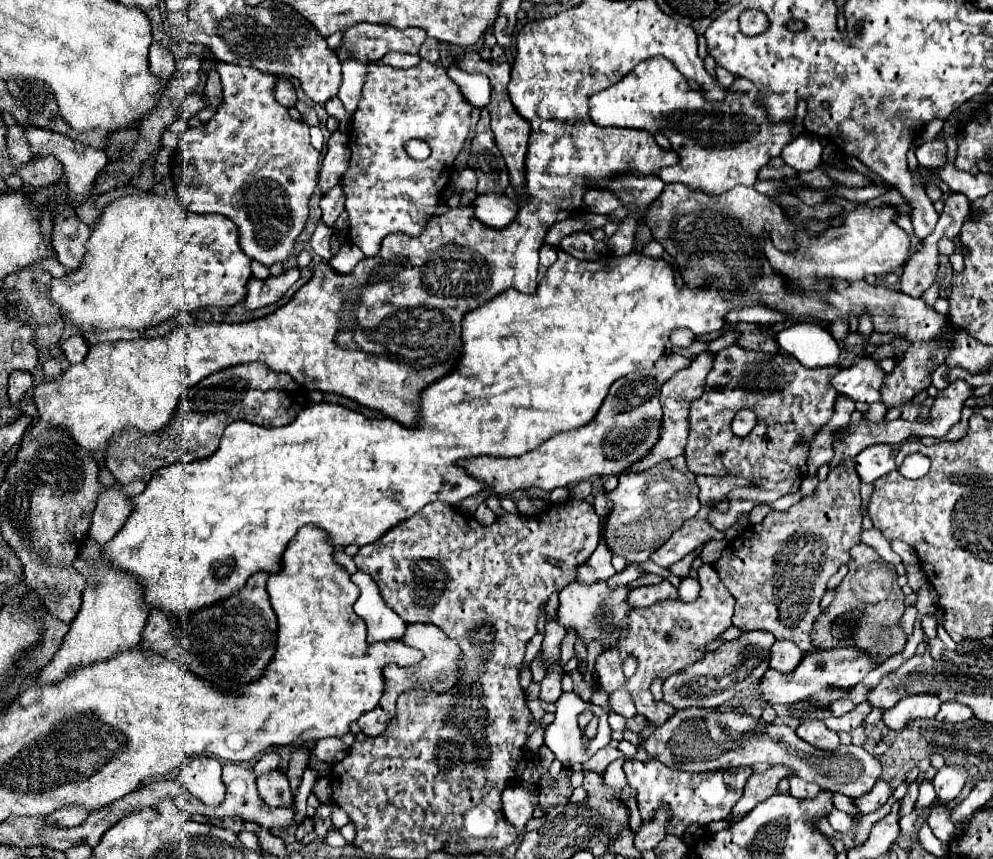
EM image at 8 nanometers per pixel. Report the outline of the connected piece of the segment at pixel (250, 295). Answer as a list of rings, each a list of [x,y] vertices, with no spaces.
[[[289,269],[285,273],[281,273],[279,277],[267,277],[265,281],[259,279],[249,279],[247,283],[247,295],[245,295],[245,309],[253,311],[271,303],[277,303],[285,291],[299,279],[299,271],[297,269]]]

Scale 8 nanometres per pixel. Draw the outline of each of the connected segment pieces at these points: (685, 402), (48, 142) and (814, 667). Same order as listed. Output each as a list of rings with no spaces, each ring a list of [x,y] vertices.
[[[703,351],[699,353],[693,363],[679,371],[669,383],[663,385],[663,391],[661,391],[661,405],[663,405],[663,425],[661,425],[661,437],[657,439],[659,443],[655,443],[651,447],[651,451],[647,453],[647,457],[641,461],[637,461],[635,465],[631,465],[631,469],[627,473],[633,473],[635,469],[651,469],[653,465],[661,463],[661,461],[667,461],[671,457],[677,457],[677,455],[683,455],[685,453],[685,443],[687,443],[687,437],[689,437],[689,407],[693,401],[697,401],[697,393],[703,393],[703,385],[705,385],[705,377],[709,373],[709,369],[713,367],[713,357],[709,351]]]
[[[23,125],[23,131],[25,131],[25,139],[27,139],[27,143],[29,143],[31,151],[33,151],[33,157],[47,157],[47,155],[51,155],[51,157],[61,161],[61,165],[65,169],[65,179],[67,179],[67,185],[69,185],[71,197],[73,197],[71,203],[81,203],[83,199],[87,199],[93,181],[97,179],[97,175],[105,169],[105,165],[109,161],[105,151],[87,147],[87,145],[79,143],[79,141],[73,141],[67,135],[61,135],[61,133],[49,131],[49,129],[39,129],[39,127],[31,127],[31,125]]]
[[[831,649],[825,653],[817,653],[817,651],[805,653],[801,663],[791,673],[779,673],[775,669],[767,669],[757,689],[757,699],[769,705],[775,705],[775,703],[791,705],[825,687],[839,687],[839,689],[855,687],[875,667],[877,665],[867,655],[863,655],[859,649]]]

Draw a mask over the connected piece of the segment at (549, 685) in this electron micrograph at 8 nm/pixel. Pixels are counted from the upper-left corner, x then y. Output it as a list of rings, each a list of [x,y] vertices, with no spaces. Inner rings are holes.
[[[559,663],[553,667],[553,673],[541,681],[541,691],[539,699],[545,703],[555,703],[561,697],[561,673],[559,673]]]

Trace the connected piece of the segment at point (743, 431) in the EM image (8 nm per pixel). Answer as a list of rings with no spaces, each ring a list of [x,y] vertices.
[[[741,409],[733,421],[731,421],[731,431],[737,435],[737,437],[745,437],[751,433],[751,429],[757,425],[757,415],[753,409]]]

